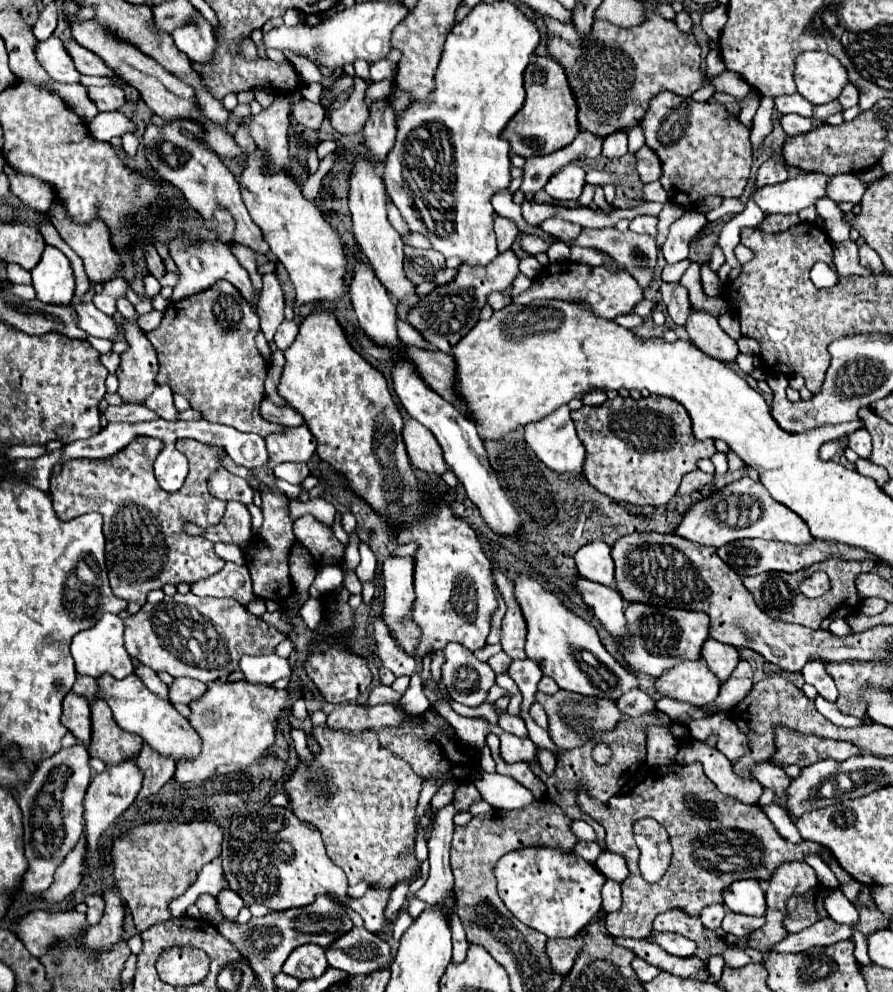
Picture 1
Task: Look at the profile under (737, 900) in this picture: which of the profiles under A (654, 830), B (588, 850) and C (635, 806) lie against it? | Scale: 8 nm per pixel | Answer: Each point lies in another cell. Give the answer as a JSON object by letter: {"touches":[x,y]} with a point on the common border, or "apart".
{"A":"apart","B":"apart","C":{"touches":[739,880]}}

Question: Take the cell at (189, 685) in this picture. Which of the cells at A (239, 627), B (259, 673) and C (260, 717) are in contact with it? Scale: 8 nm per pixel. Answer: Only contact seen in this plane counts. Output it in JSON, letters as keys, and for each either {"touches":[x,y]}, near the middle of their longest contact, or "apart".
{"A":{"touches":[192,678]},"B":"apart","C":{"touches":[200,697]}}

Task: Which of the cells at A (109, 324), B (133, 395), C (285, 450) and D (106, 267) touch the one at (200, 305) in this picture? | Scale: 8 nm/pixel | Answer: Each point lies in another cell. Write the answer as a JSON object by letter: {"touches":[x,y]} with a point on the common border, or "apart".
{"A":"apart","B":{"touches":[156,356]},"C":{"touches":[276,433]},"D":"apart"}

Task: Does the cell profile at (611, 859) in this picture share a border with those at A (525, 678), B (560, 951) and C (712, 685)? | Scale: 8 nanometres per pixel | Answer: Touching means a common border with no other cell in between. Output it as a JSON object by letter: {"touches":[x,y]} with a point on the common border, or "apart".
{"A":"apart","B":"apart","C":"apart"}

